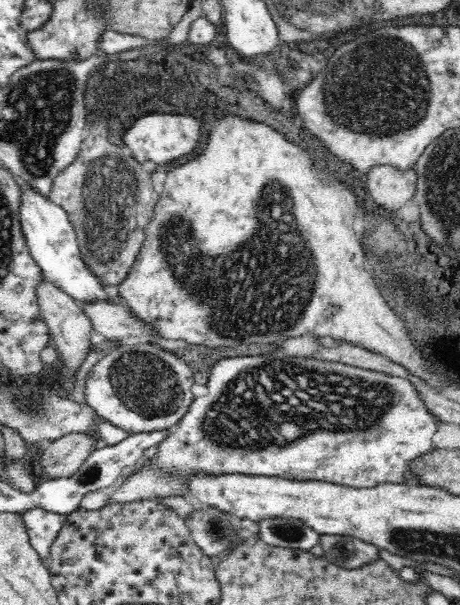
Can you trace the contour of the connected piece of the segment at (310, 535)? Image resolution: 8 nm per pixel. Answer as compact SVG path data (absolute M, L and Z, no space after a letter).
M263 518L258 538L265 544L309 552L323 536L298 518Z

